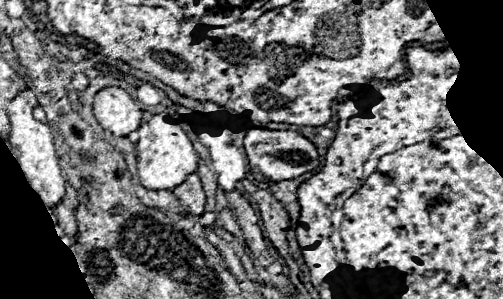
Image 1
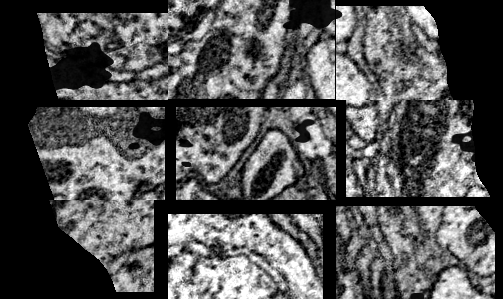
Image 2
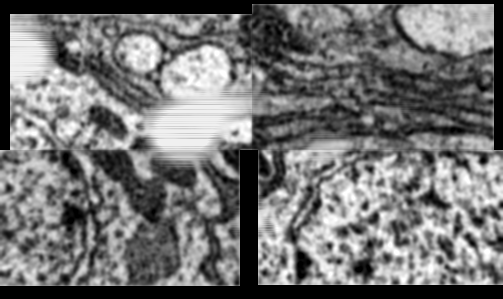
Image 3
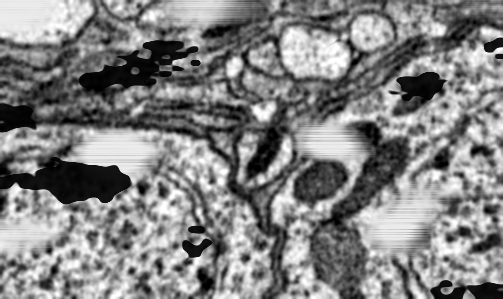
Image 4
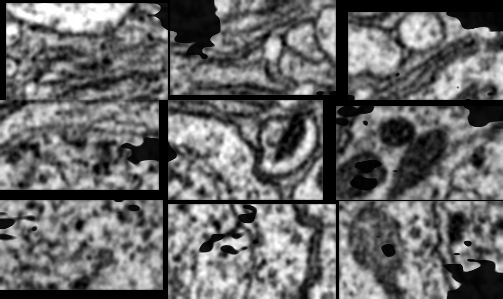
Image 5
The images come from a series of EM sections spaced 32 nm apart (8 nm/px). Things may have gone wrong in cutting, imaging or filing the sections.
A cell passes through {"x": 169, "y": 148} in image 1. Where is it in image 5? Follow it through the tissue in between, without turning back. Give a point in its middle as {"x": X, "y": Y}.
{"x": 355, "y": 50}

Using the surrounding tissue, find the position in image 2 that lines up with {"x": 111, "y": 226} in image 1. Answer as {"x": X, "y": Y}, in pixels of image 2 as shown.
{"x": 419, "y": 92}

